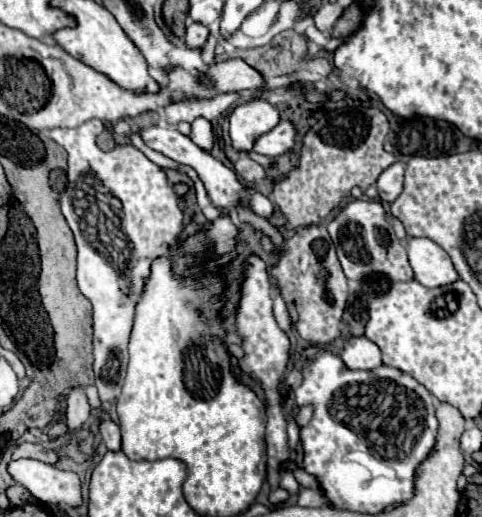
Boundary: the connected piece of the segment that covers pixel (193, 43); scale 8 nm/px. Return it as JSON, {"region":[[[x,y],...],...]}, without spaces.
{"region":[[[189,21],[187,23],[187,35],[185,35],[185,41],[189,47],[201,47],[209,37],[209,29],[203,27],[201,23],[195,23],[195,21]]]}

